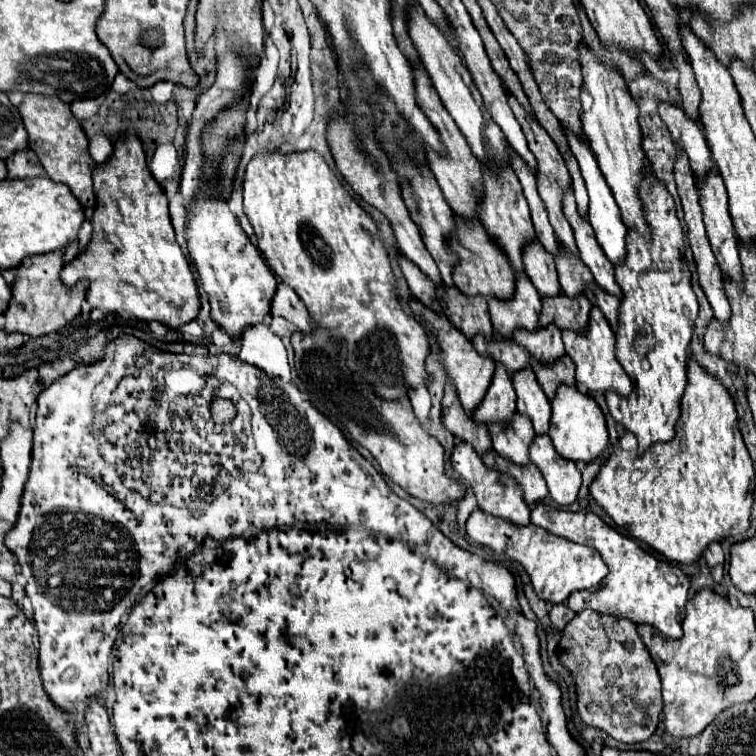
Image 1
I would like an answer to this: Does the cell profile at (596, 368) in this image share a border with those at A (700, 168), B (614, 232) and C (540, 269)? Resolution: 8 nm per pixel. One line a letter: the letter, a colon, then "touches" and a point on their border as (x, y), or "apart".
A: apart
B: apart
C: apart

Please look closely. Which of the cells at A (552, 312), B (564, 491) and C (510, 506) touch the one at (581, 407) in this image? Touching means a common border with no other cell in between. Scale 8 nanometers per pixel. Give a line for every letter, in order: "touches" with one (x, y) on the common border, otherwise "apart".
A: apart
B: touches (559, 454)
C: apart

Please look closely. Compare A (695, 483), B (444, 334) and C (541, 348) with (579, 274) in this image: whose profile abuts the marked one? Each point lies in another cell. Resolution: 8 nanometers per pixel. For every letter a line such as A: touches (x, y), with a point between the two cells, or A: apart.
A: apart
B: apart
C: apart

